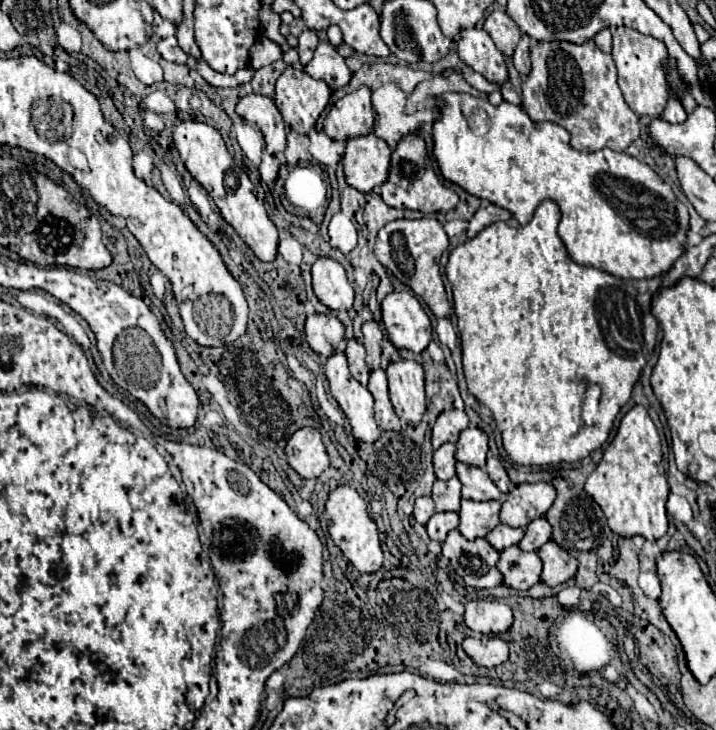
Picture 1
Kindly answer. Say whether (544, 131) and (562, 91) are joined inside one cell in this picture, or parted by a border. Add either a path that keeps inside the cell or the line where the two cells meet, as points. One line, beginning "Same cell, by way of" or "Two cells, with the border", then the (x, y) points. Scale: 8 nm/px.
Two cells, with the border (522, 105), (531, 120), (535, 122), (554, 122), (566, 128), (570, 132), (570, 143), (575, 150), (580, 150), (581, 152), (596, 151)

